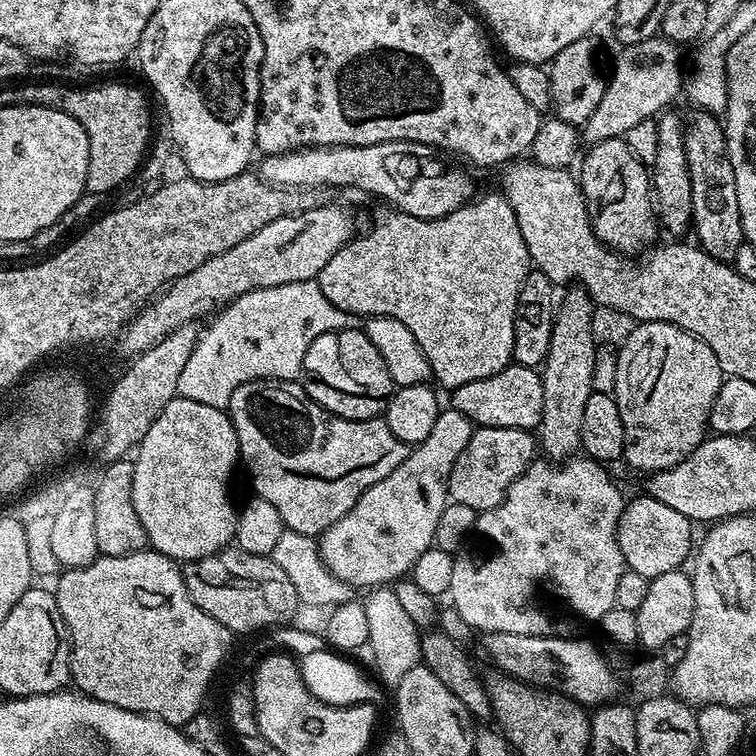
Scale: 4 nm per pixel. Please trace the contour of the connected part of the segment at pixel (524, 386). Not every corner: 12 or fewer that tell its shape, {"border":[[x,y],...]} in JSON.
{"border":[[515,362],[451,389],[481,428],[536,430],[540,372]]}

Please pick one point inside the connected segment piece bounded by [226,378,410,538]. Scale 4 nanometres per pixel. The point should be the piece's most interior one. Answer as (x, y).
(311, 465)

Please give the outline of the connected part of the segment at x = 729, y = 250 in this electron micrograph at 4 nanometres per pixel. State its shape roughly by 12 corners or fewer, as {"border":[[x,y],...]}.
{"border":[[683,121],[695,243],[731,262],[745,243],[724,125]]}

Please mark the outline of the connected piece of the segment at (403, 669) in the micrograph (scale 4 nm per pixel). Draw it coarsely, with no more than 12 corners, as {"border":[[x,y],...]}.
{"border":[[395,587],[363,597],[381,685],[421,663],[421,629]]}

